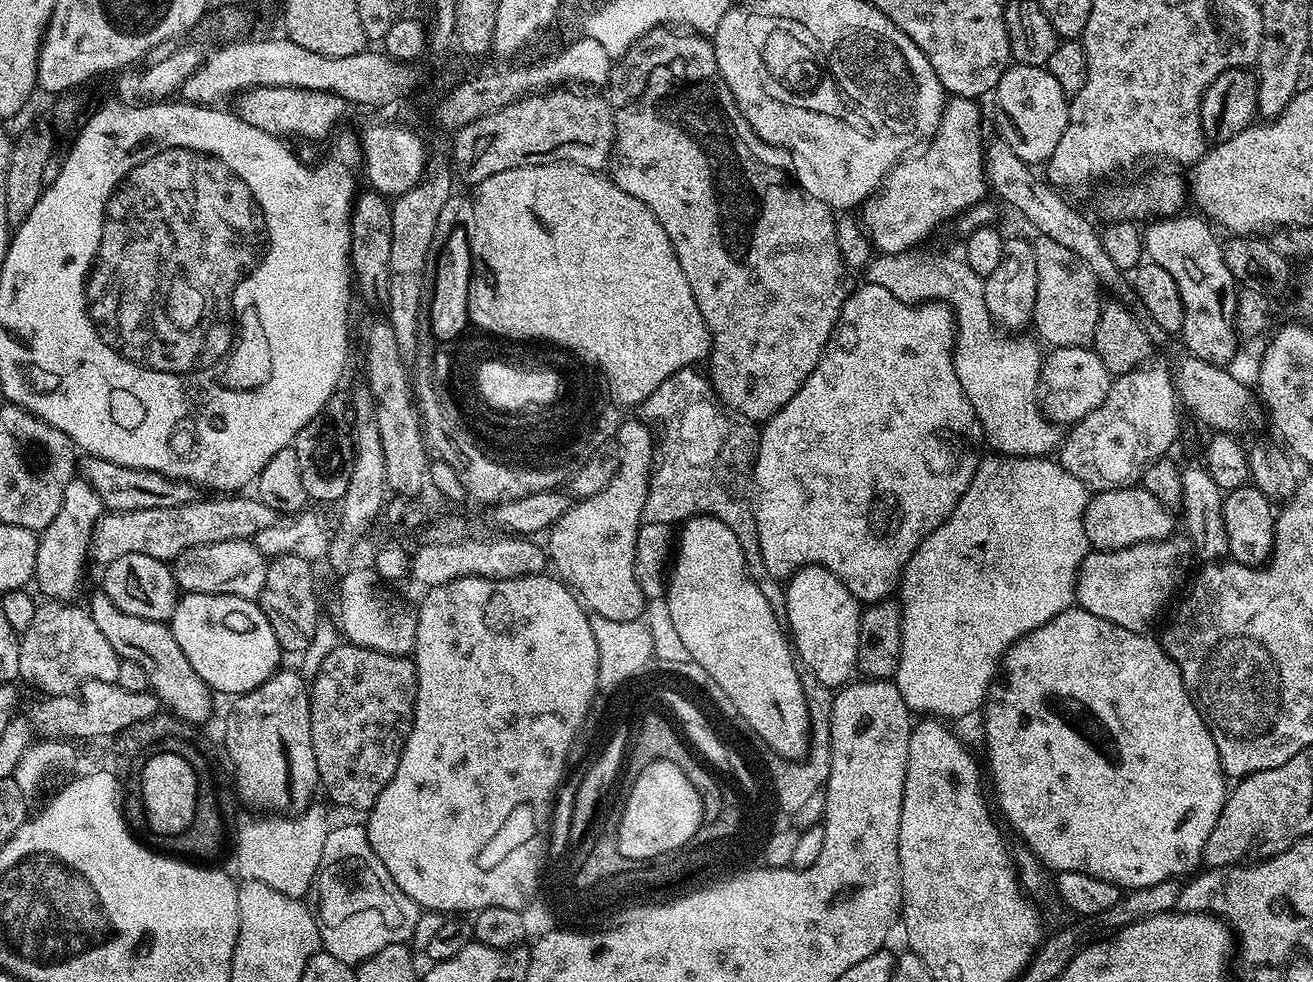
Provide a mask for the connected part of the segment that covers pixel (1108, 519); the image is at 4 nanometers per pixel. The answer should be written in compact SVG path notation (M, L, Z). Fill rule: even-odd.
M1142 486L1131 488L1115 488L1109 492L1096 492L1089 499L1084 515L1084 525L1089 545L1093 549L1110 552L1123 548L1132 548L1135 544L1154 543L1166 540L1173 535L1173 513L1154 494L1150 494Z

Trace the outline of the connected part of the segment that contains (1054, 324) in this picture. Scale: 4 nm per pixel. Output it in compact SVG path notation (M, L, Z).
M1040 236L1032 249L1034 262L1038 262L1038 290L1032 315L1035 335L1052 348L1089 347L1102 307L1102 288L1097 284L1095 274L1073 252L1066 250L1066 246L1058 246L1058 242L1045 236Z

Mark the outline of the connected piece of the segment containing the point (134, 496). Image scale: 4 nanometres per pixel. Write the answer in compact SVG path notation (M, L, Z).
M81 455L78 460L78 472L83 479L90 482L90 486L94 486L98 498L102 498L108 512L182 506L198 499L197 485L191 484L188 480L175 480L154 470L118 466L118 462L110 462L97 456Z

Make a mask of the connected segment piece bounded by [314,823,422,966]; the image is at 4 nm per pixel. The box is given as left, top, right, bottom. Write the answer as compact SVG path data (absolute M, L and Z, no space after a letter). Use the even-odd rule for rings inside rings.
M363 823L329 827L326 846L322 846L320 869L316 871L314 898L322 898L322 912L330 924L350 928L340 940L336 940L338 948L334 948L334 954L340 952L340 960L353 966L359 966L366 958L378 954L378 950L386 950L386 946L411 941L415 923L422 913L420 905L398 890L390 870L386 870L382 858L374 854L368 841L368 829ZM340 910L356 910L356 914L340 920ZM358 942L366 942L366 948L358 948Z

